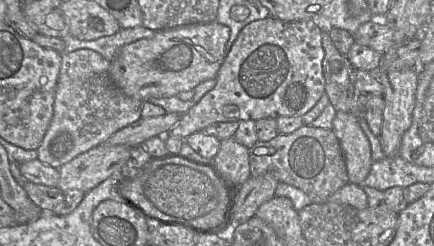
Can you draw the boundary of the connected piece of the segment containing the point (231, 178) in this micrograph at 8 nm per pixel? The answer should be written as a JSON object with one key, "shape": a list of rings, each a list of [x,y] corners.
{"shape":[[[234,138],[221,140],[220,148],[213,163],[222,178],[235,191],[239,190],[250,175],[249,148]]]}

